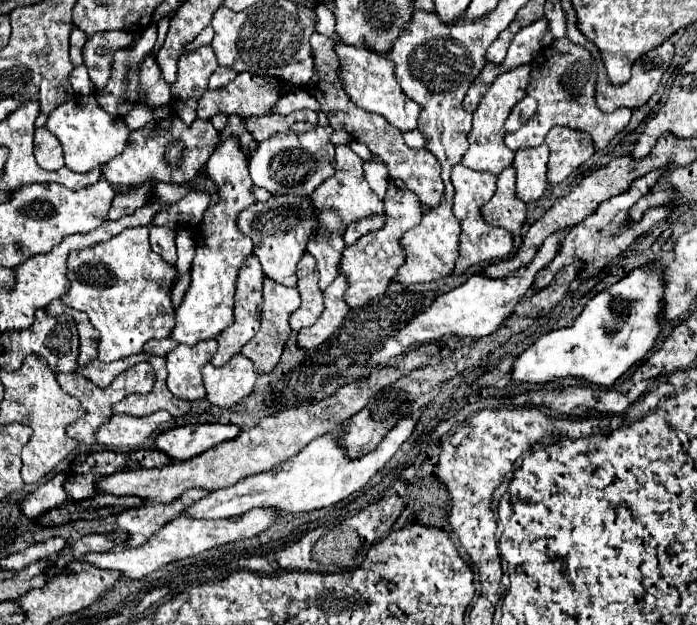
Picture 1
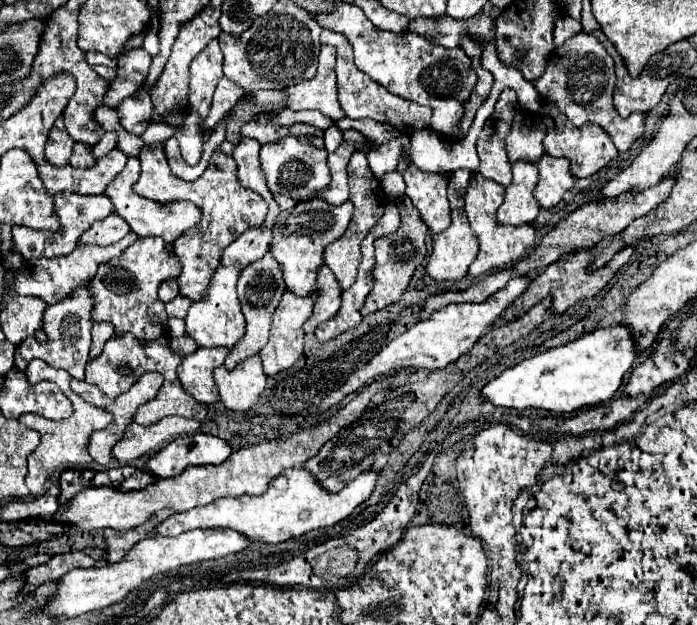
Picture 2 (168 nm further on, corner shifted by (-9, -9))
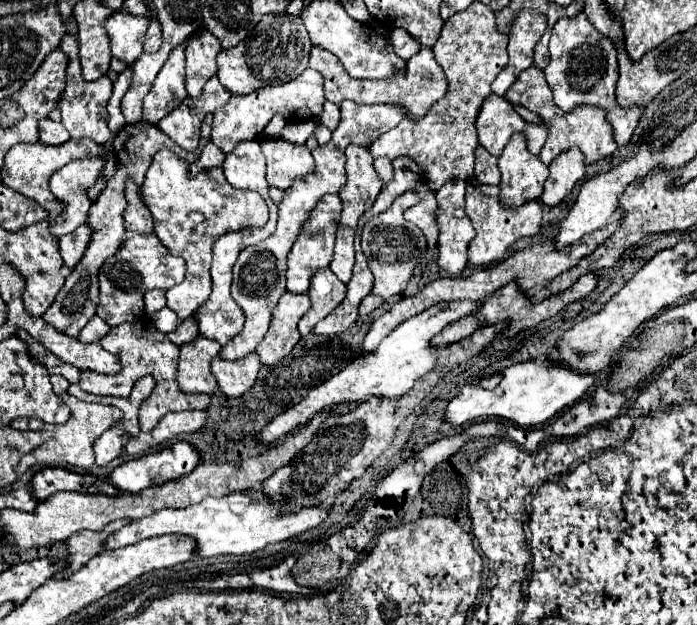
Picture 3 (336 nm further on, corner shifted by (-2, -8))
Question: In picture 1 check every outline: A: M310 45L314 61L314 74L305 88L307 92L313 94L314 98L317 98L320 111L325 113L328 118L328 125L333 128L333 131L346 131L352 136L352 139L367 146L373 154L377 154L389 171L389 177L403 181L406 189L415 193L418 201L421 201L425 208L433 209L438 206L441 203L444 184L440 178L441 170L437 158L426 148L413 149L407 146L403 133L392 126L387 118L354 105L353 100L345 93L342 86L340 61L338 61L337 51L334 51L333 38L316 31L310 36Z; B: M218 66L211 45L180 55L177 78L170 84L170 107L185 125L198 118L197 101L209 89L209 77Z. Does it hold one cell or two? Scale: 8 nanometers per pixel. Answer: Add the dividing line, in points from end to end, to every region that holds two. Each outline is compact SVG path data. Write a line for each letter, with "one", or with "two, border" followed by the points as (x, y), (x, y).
A: one
B: one

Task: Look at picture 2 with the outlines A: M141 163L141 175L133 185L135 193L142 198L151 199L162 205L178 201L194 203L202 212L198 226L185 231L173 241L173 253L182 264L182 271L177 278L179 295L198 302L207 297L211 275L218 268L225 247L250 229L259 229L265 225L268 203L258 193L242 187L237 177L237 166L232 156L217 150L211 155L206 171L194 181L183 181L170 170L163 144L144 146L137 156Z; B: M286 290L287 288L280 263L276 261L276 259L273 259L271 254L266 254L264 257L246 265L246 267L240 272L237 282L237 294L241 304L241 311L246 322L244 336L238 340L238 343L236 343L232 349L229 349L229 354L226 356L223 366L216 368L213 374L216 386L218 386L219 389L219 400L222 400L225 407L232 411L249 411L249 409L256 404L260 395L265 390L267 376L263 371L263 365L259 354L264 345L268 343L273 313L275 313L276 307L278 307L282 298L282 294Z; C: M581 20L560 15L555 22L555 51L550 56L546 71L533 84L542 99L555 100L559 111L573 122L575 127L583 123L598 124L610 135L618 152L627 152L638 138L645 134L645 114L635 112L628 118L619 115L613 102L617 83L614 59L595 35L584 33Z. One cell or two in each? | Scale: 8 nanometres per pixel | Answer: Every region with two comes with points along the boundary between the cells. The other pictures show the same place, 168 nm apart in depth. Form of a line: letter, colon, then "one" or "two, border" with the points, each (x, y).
A: one
B: two, border (258, 355), (253, 354), (244, 358), (231, 369), (222, 366)
C: two, border (581, 31), (570, 36), (560, 46), (555, 48)

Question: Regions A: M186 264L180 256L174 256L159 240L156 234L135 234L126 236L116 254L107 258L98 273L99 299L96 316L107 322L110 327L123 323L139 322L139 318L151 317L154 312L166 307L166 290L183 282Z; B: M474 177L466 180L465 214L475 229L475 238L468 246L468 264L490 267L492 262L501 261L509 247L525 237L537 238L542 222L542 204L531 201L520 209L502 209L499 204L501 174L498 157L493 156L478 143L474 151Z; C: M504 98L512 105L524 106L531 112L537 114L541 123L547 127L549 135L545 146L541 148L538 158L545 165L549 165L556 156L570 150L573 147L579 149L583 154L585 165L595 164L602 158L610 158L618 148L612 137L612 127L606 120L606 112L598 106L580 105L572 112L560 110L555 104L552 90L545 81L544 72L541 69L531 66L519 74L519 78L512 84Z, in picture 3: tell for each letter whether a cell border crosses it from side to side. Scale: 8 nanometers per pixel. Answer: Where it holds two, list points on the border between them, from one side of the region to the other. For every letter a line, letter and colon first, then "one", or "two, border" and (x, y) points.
A: two, border (165, 291), (162, 288), (153, 288), (144, 295), (143, 302), (146, 315)
B: two, border (473, 178), (483, 183), (497, 185)
C: one

